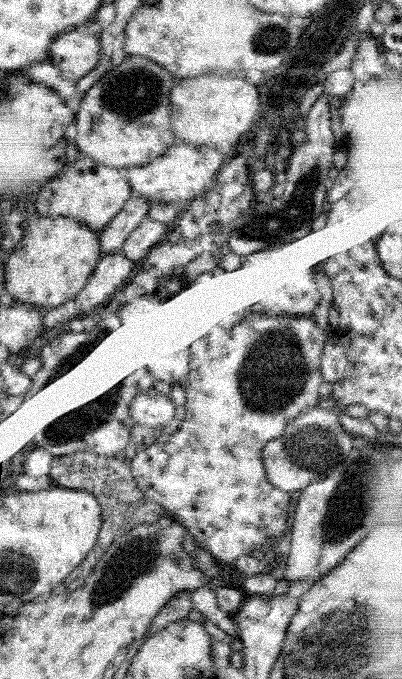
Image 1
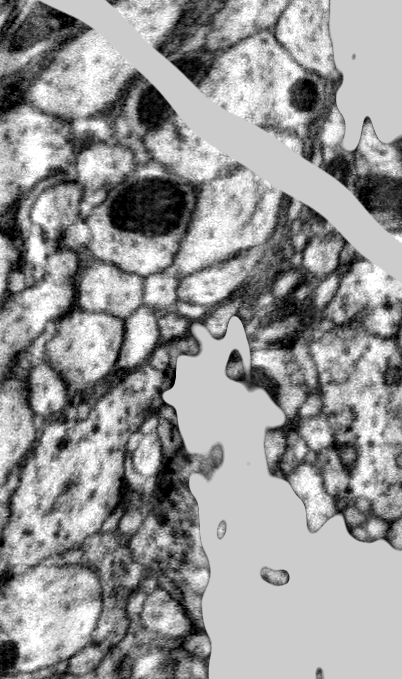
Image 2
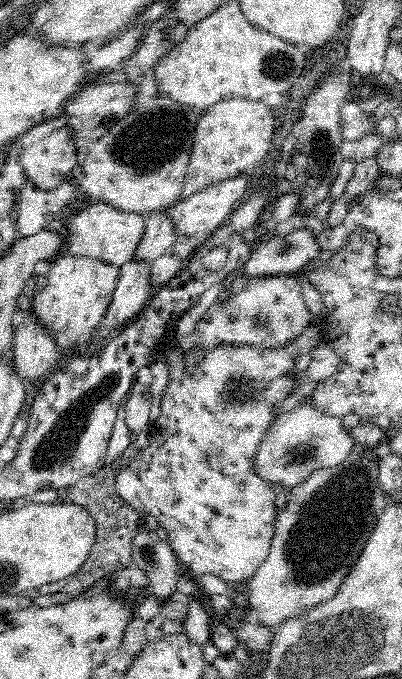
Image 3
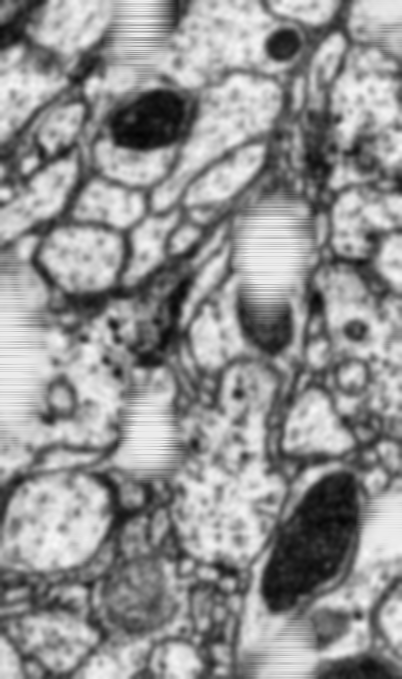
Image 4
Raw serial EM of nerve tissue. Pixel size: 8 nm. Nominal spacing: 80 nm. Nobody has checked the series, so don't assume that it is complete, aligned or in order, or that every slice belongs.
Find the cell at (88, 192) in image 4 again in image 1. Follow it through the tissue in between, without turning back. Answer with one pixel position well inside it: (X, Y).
(91, 195)

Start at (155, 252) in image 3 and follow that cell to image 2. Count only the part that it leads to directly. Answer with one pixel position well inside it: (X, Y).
(239, 214)

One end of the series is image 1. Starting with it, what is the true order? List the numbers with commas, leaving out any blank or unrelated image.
1, 3, 2, 4

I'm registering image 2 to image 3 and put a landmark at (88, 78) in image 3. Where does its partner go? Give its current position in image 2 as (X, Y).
(81, 141)

